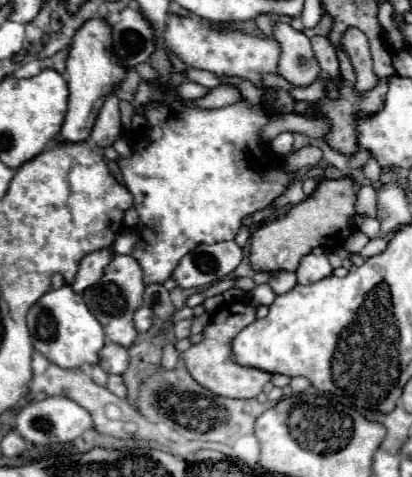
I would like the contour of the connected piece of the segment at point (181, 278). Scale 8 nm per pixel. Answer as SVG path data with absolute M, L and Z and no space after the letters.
M235 241L199 245L179 261L177 269L173 271L173 279L183 289L207 287L233 273L241 259L243 249Z

